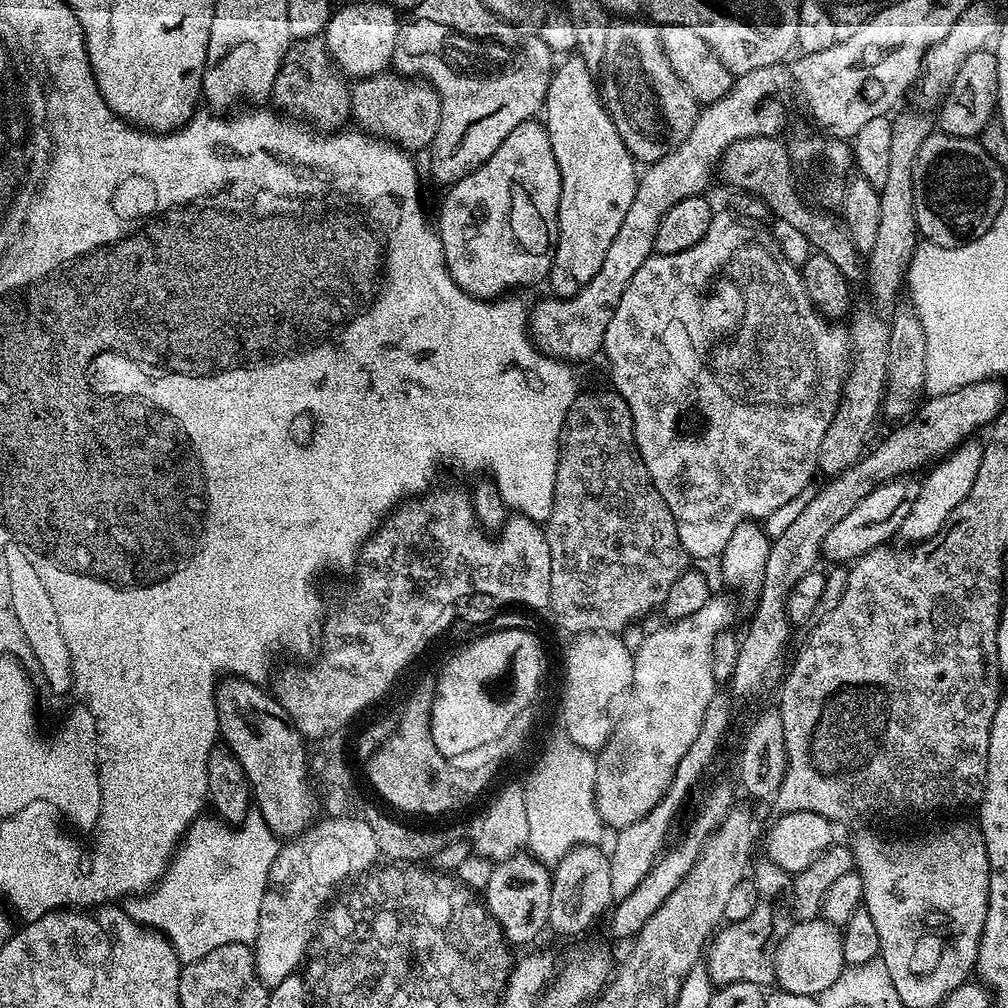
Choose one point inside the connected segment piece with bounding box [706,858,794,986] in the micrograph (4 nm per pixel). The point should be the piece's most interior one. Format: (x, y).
(745, 951)

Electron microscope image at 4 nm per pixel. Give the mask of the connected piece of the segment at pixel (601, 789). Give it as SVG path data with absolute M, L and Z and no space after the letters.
M712 594L706 602L702 610L695 611L689 617L681 620L674 620L665 623L665 628L660 628L657 632L652 632L640 644L640 649L636 648L634 655L634 680L631 694L631 707L623 716L620 724L609 739L606 746L599 753L596 761L596 808L600 811L600 819L604 821L609 829L619 830L630 826L634 822L638 822L638 818L646 818L646 814L650 814L650 810L654 810L654 806L658 806L658 802L666 794L666 790L670 786L670 782L674 778L674 774L678 770L678 762L682 762L682 756L686 754L686 750L690 750L690 746L694 746L694 742L698 738L698 734L702 730L702 720L706 718L706 708L710 706L710 702L714 698L714 694L718 691L718 683L714 676L714 642L716 636L720 632L729 631L733 627L731 625L736 620L736 608L724 596Z

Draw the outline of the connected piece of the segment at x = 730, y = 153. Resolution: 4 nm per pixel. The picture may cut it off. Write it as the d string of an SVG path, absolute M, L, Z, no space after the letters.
M751 136L745 140L739 140L724 151L723 168L724 180L728 184L733 184L733 189L759 196L768 204L776 220L790 222L790 226L802 230L802 234L806 234L813 249L826 254L826 258L830 258L830 262L834 262L834 266L842 270L845 278L850 282L856 282L859 276L861 279L862 254L856 249L848 233L847 224L837 213L836 216L832 213L835 211L813 206L802 195L798 187L798 173L792 166L792 153L787 143L783 144L776 136Z

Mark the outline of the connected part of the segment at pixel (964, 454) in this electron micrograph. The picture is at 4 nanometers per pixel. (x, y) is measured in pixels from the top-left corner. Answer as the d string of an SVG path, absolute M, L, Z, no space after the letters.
M969 438L952 449L950 455L935 463L927 469L928 477L920 480L918 498L914 506L910 506L910 514L906 514L906 522L900 528L899 539L908 540L907 542L919 542L928 540L942 527L946 518L950 518L953 510L970 494L974 486L974 478L978 474L978 466L982 466L984 457L984 445L976 438Z

